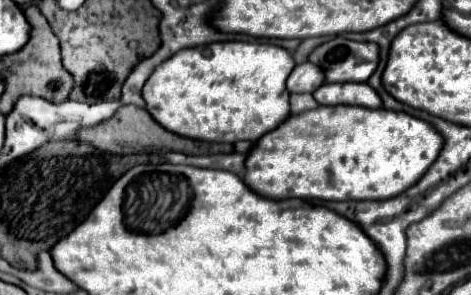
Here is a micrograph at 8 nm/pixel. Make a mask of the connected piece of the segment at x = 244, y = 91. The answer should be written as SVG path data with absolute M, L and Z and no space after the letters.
M226 41L190 47L174 53L168 61L164 61L164 65L158 65L150 73L148 81L144 83L142 97L146 101L148 113L152 113L152 119L176 135L216 143L256 141L264 133L276 129L290 115L290 93L286 89L286 79L292 69L294 61L290 53L276 45Z

